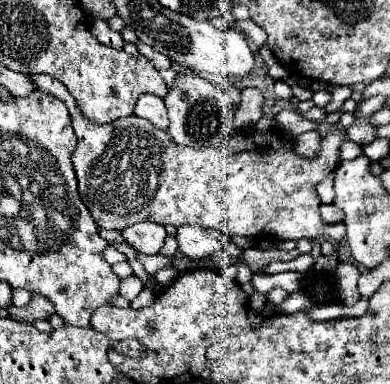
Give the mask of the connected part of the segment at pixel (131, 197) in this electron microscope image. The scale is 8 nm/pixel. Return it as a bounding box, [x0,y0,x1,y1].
[31,76,345,240]

